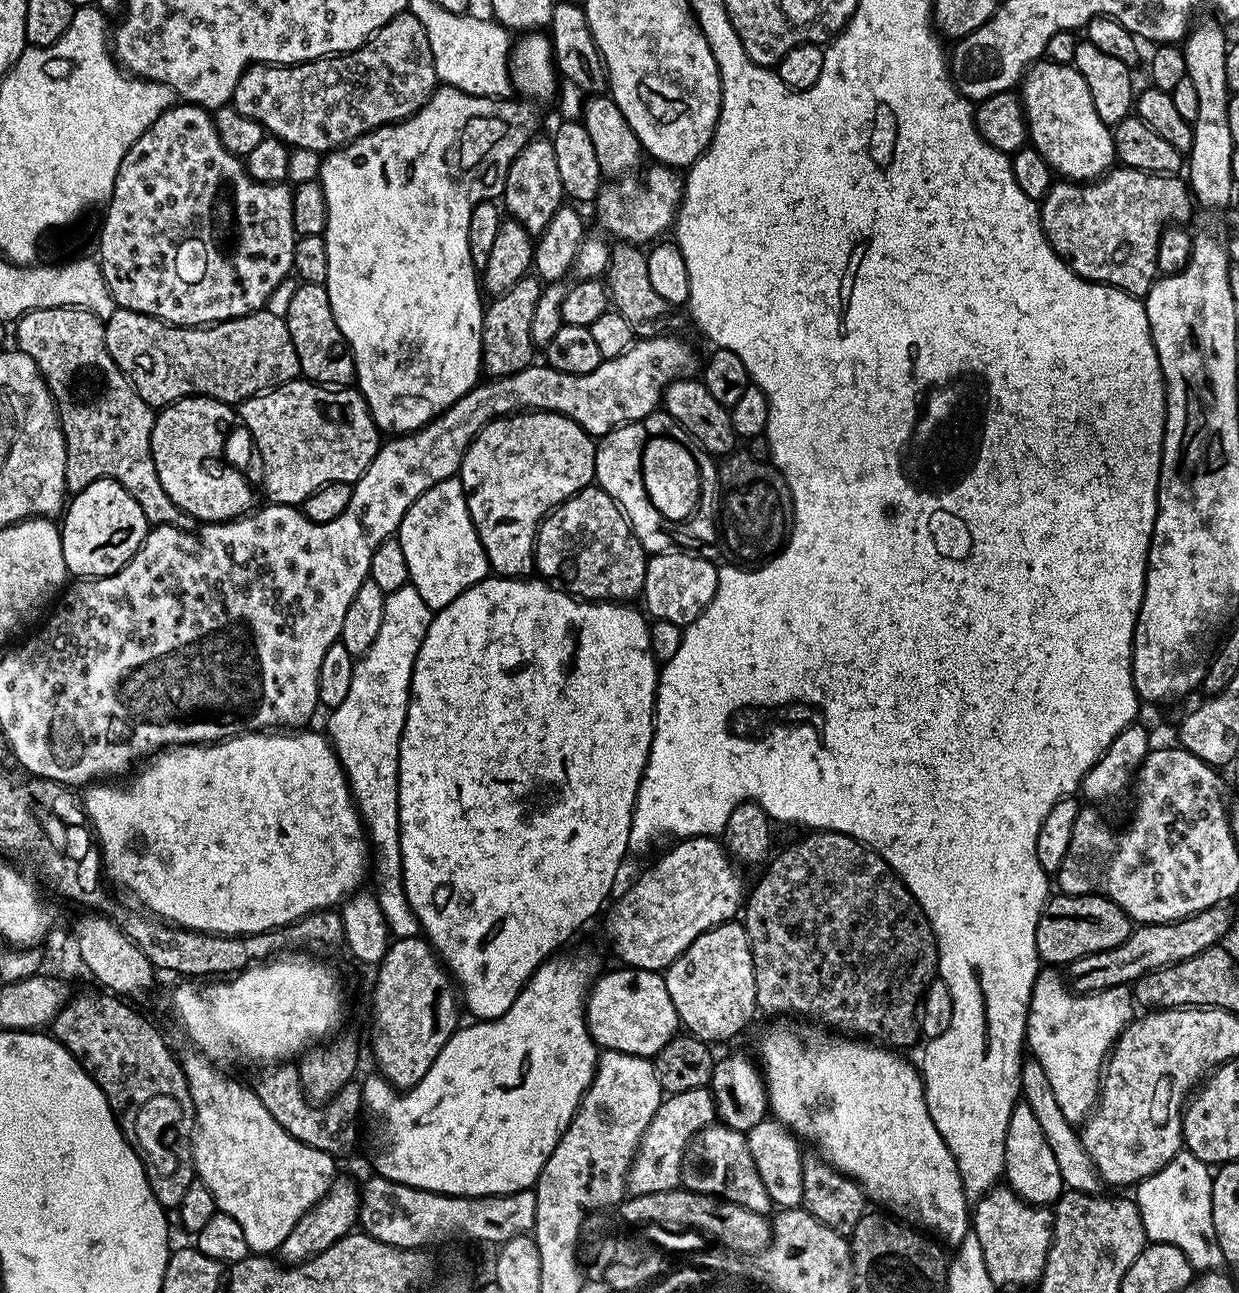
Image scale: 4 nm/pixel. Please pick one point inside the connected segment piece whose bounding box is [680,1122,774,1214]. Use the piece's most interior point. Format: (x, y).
(717, 1161)

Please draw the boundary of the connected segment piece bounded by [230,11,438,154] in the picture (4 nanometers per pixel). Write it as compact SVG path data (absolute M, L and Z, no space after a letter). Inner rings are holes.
M400 12L393 20L386 22L375 34L368 39L358 50L353 52L342 52L334 56L324 56L320 60L307 60L305 64L252 64L238 78L238 86L234 86L230 104L238 110L238 114L246 114L246 118L254 118L264 127L265 133L275 136L283 144L292 148L301 148L302 150L314 150L321 154L335 152L349 144L350 141L356 140L359 136L365 136L368 132L380 128L384 124L399 124L401 120L413 116L421 106L432 96L438 87L438 79L435 74L434 54L430 50L430 38L426 38L426 30L418 18L414 18L412 12Z

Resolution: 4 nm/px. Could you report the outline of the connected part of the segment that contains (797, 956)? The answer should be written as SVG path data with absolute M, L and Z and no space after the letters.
M812 830L804 835L808 836L794 841L789 848L782 849L780 853L777 851L767 861L766 867L763 869L765 872L761 874L756 889L753 892L751 889L747 893L746 903L742 908L742 923L748 935L750 950L754 958L757 1009L768 1016L805 1016L808 1020L817 1020L820 1023L817 1025L823 1026L833 1033L863 1038L865 1041L875 1042L893 1050L914 1047L916 1039L921 1039L922 1036L918 1013L921 1011L922 1001L928 987L933 980L937 979L940 967L936 935L926 914L920 908L920 903L910 894L907 886L901 882L900 877L893 872L892 867L873 848L859 844L854 837L841 832Z

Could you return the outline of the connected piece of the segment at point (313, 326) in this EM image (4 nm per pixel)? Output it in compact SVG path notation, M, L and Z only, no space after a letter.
M297 283L286 319L305 381L317 386L348 386L355 381L356 363L352 361L348 340L342 330L338 330L334 310L330 310L330 294L324 284Z

